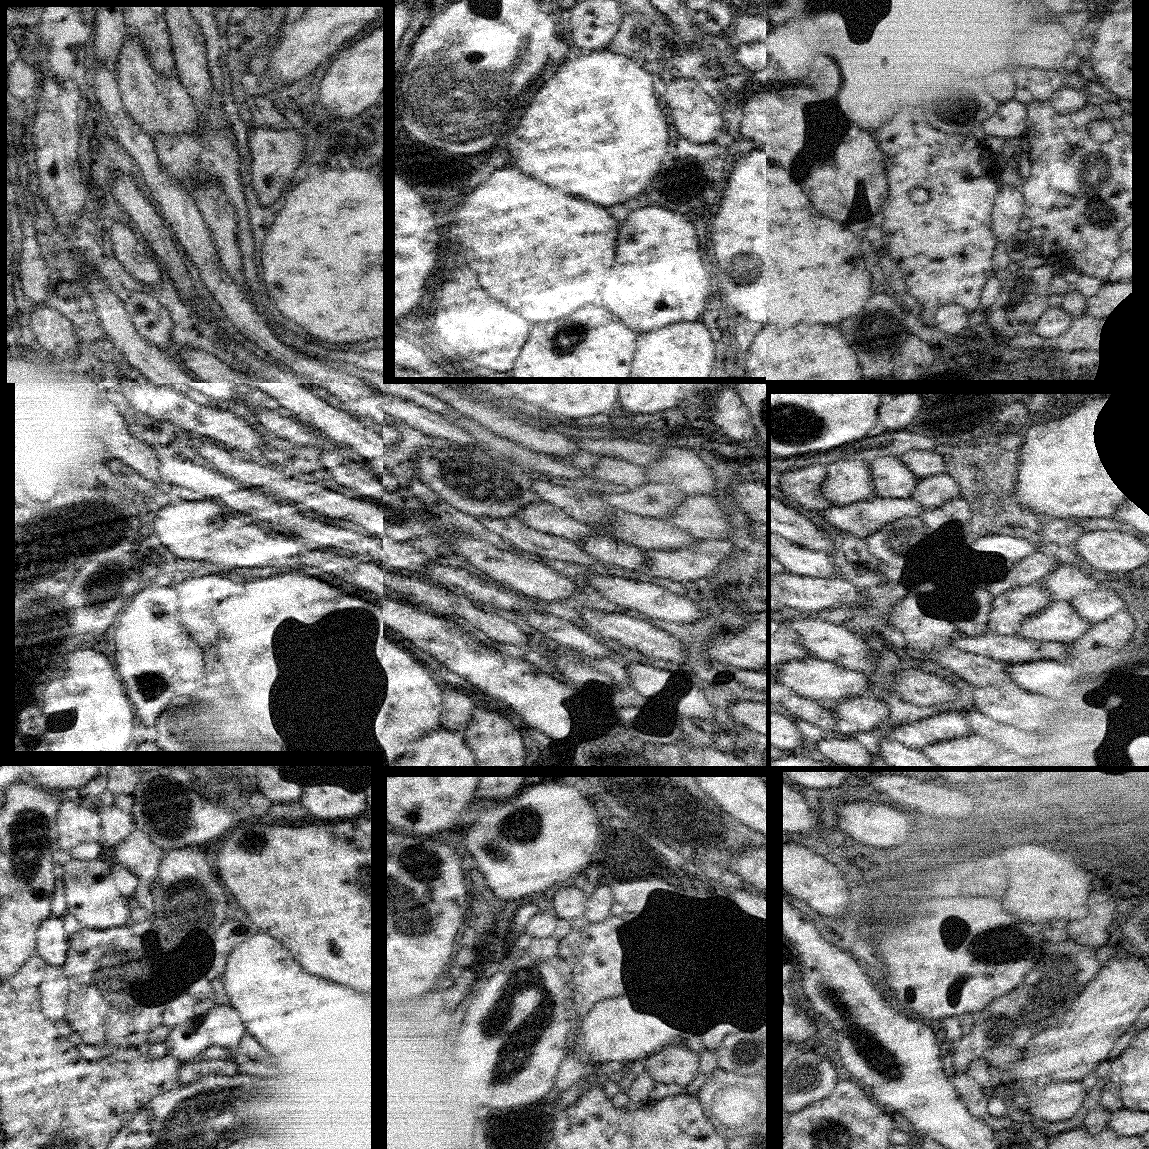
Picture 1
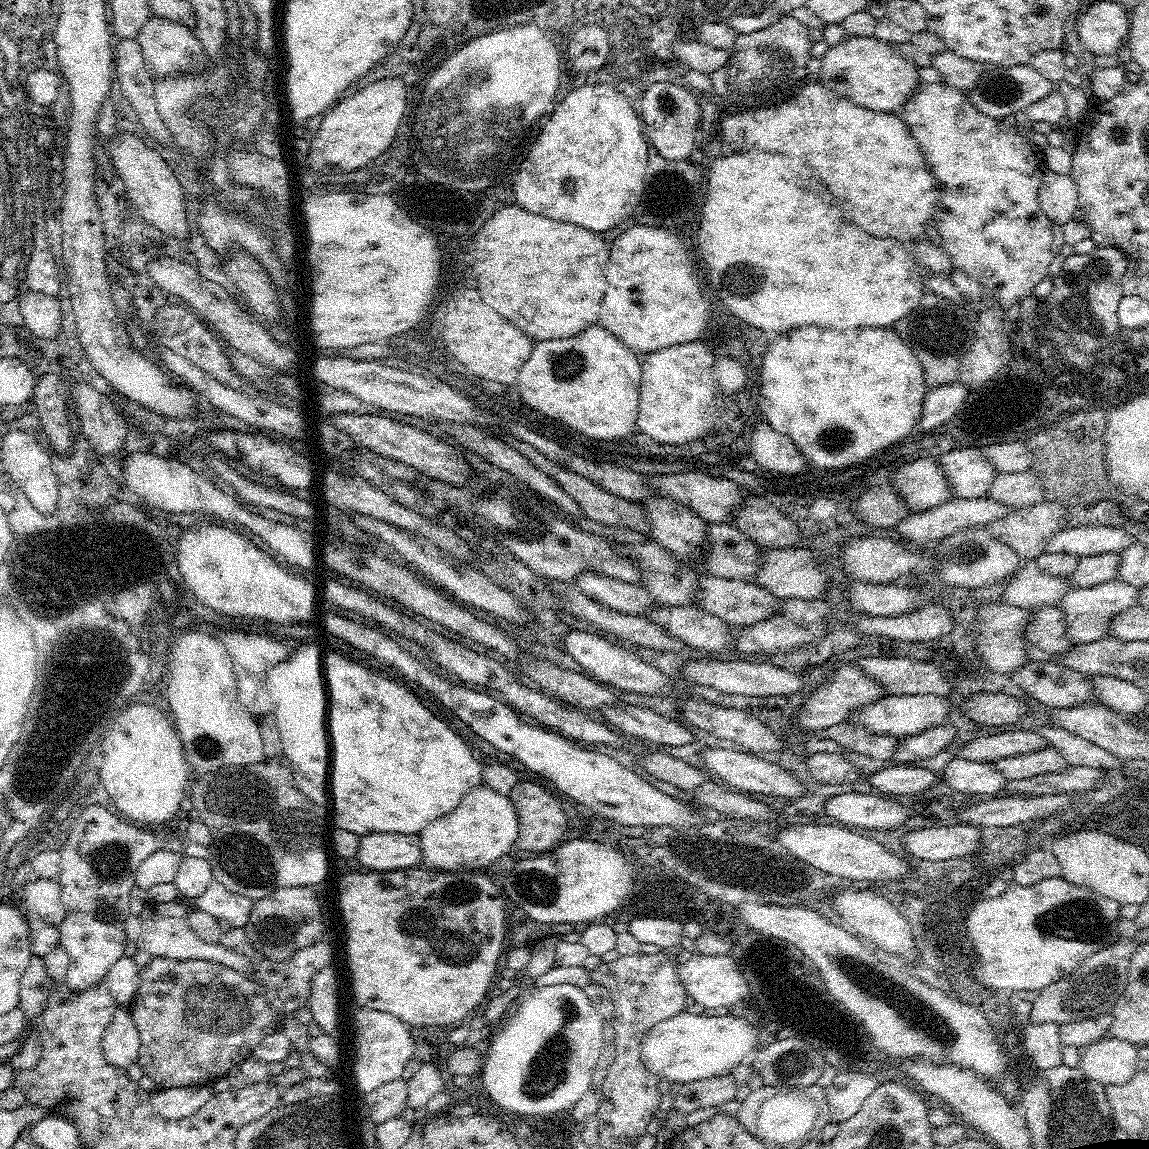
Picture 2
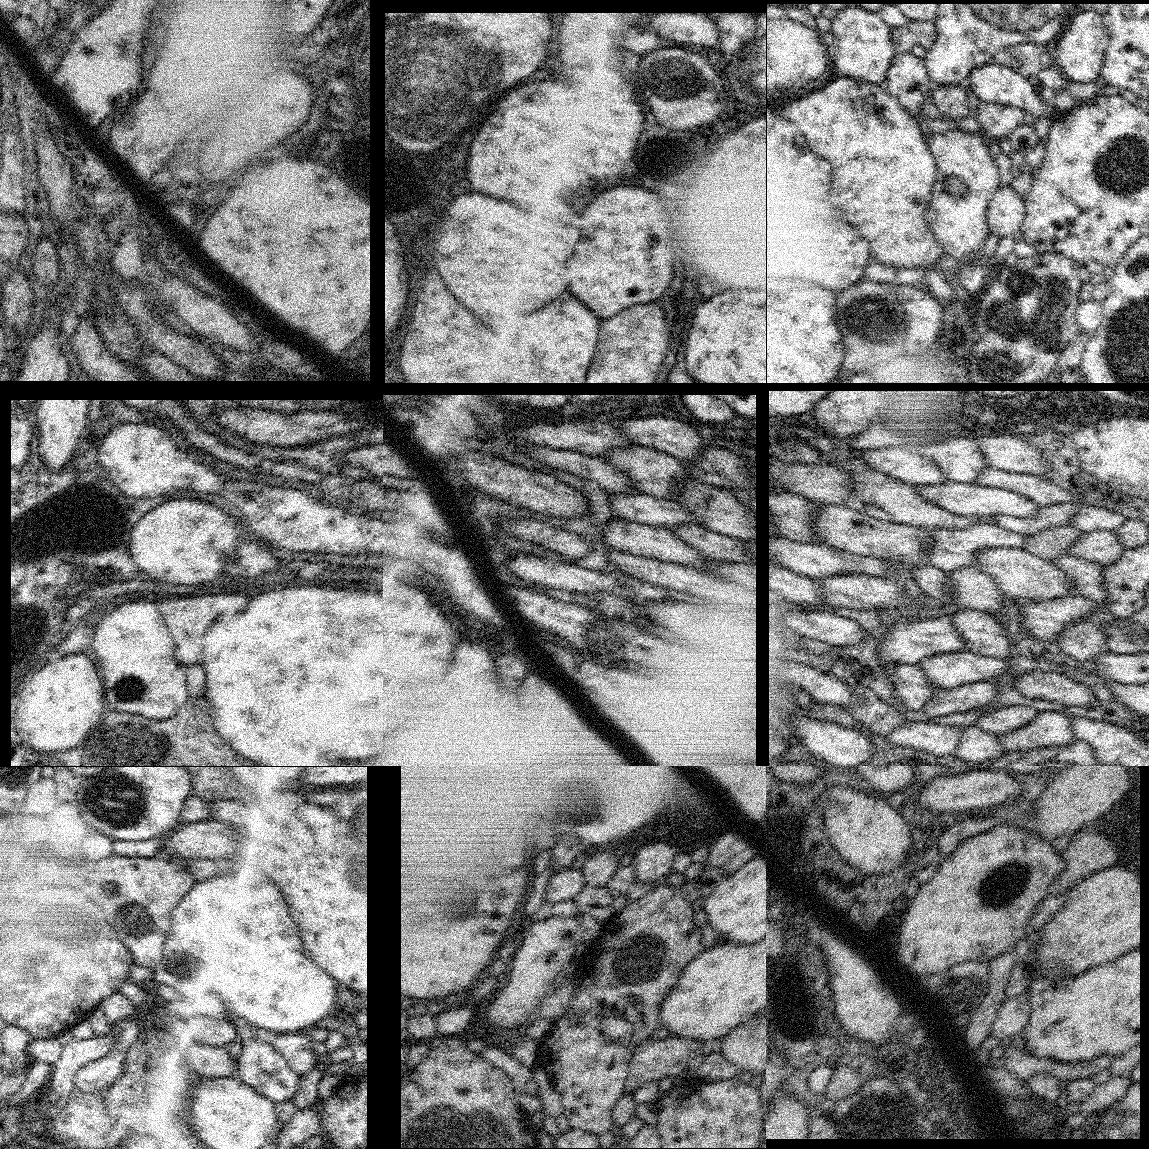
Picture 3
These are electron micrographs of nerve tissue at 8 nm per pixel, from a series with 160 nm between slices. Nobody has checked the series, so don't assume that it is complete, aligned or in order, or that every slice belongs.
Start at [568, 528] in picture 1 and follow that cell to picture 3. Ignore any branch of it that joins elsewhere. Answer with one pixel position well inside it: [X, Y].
[656, 543]

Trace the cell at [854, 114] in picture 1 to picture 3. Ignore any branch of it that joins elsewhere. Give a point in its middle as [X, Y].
[863, 45]

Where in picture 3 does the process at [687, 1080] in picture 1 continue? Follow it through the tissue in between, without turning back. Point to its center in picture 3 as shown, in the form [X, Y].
[655, 1060]

